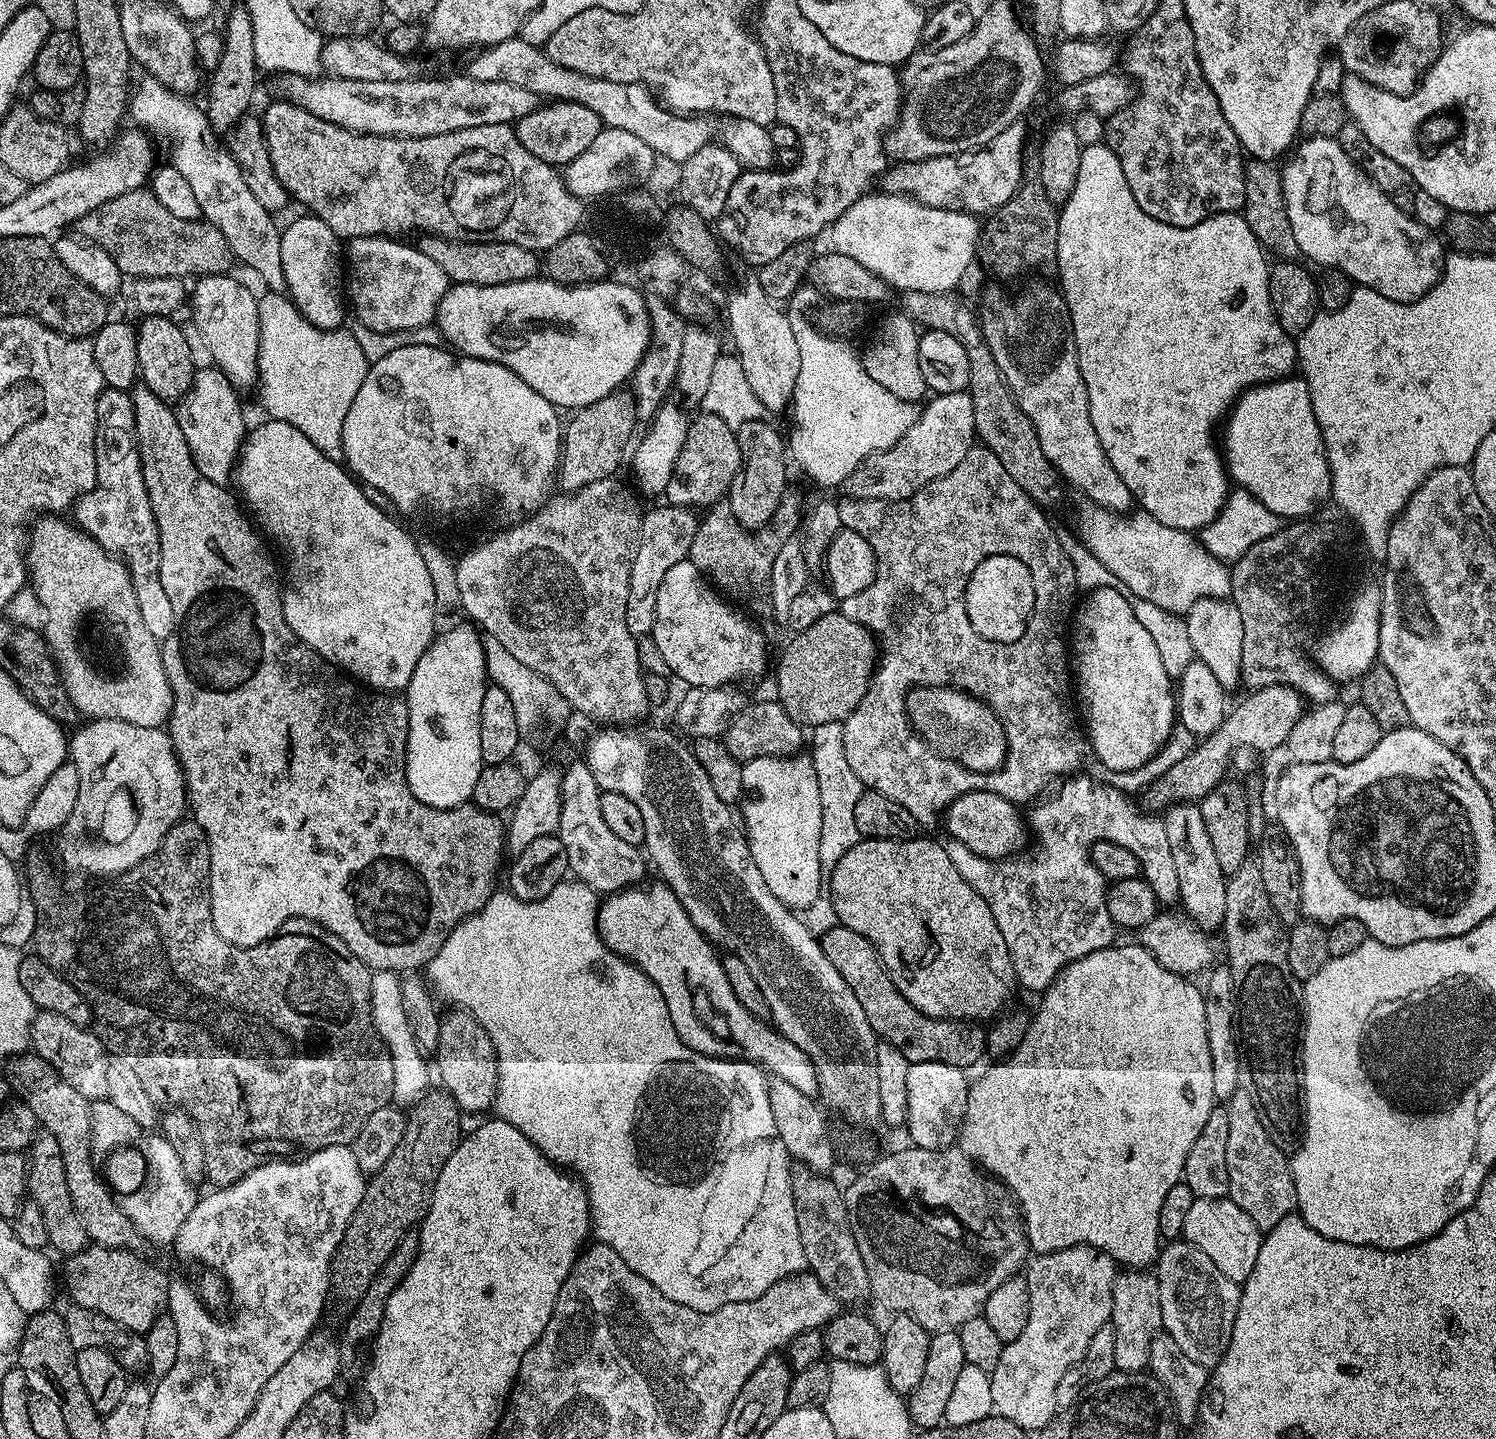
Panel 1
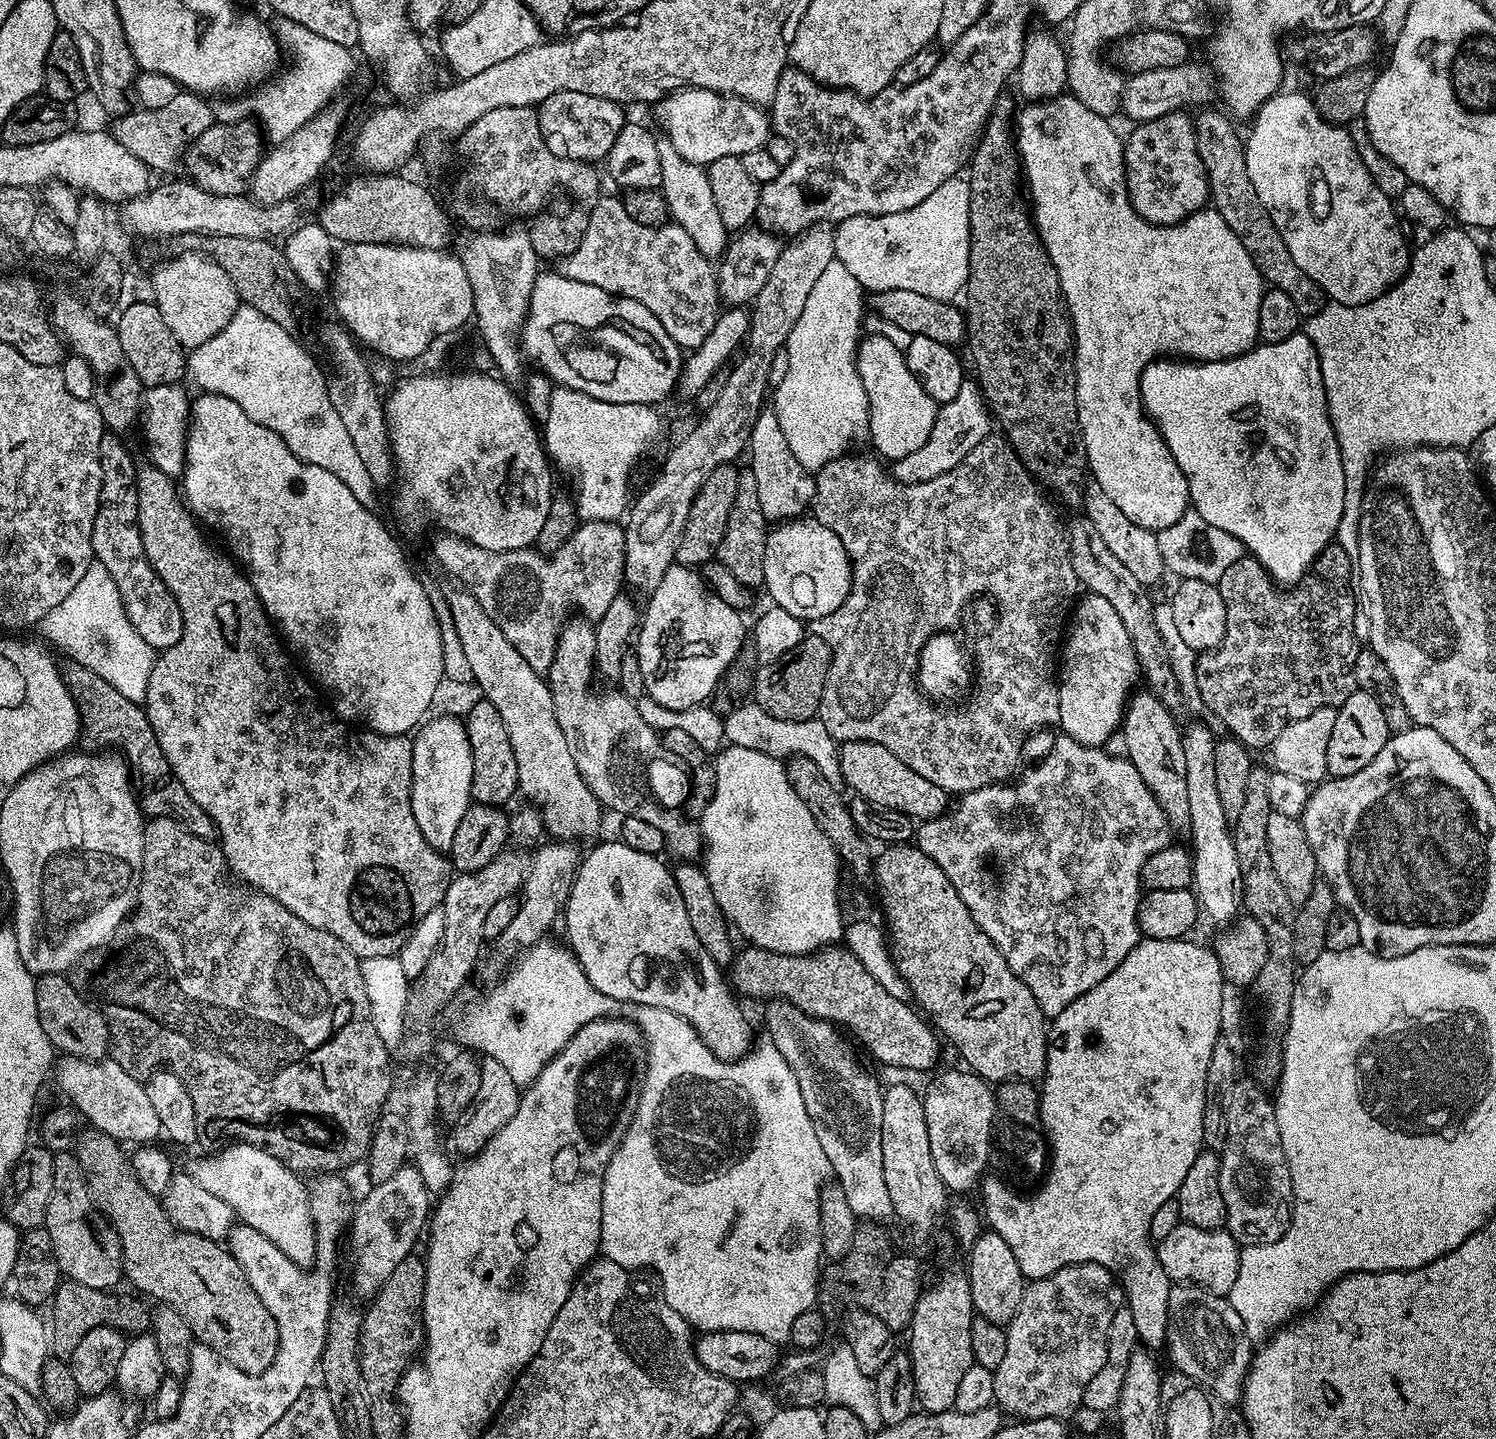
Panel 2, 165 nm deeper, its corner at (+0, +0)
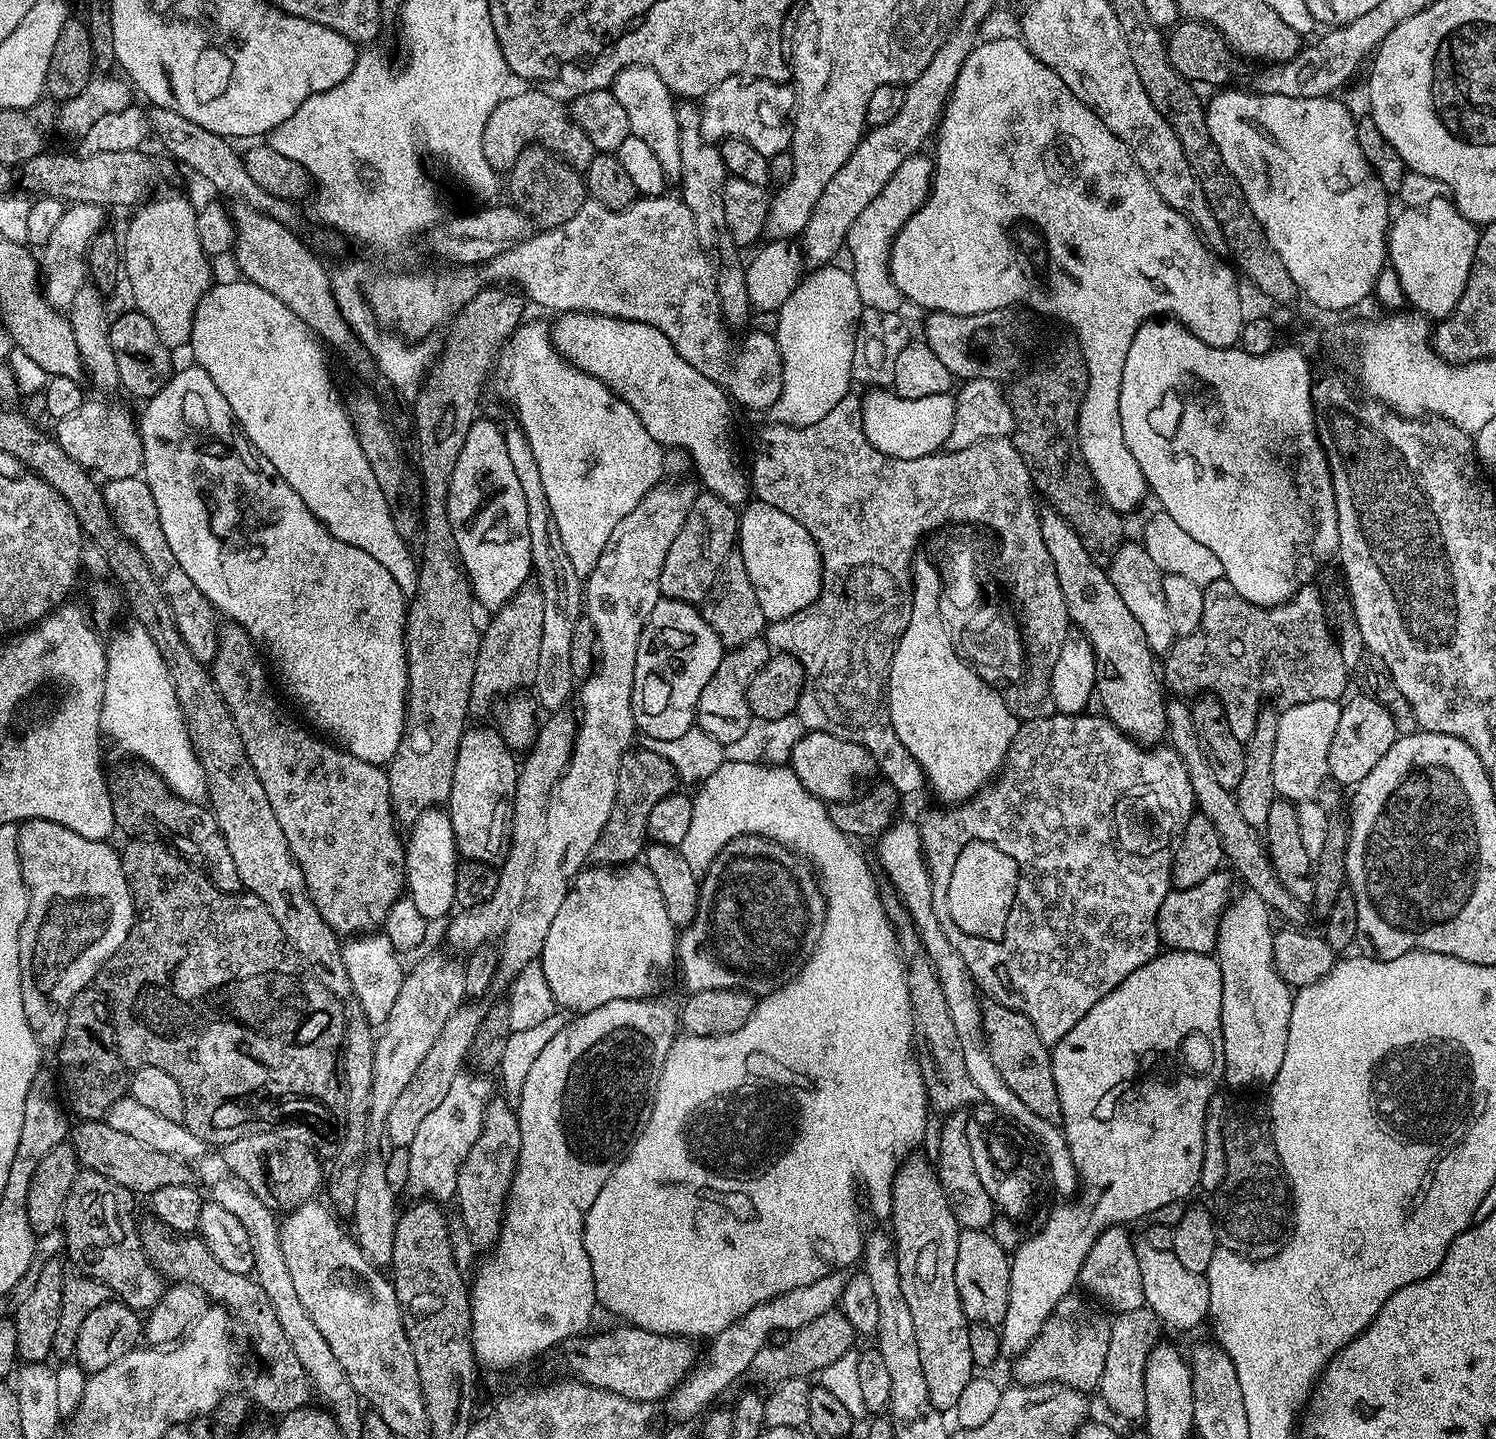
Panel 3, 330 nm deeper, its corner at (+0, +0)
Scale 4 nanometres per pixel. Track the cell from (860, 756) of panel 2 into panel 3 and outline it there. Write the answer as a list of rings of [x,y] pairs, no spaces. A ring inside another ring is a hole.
[[[805,731],[790,753],[790,767],[798,782],[819,800],[837,804],[857,795],[856,780],[871,781],[878,769],[870,750],[858,742],[850,742],[825,732]]]

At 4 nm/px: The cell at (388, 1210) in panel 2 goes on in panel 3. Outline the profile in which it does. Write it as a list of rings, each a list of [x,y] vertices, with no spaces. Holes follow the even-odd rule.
[[[464,1070],[456,1075],[450,1084],[450,1089],[442,1098],[442,1102],[430,1110],[426,1117],[422,1118],[421,1125],[418,1126],[417,1133],[414,1134],[413,1142],[408,1146],[410,1154],[409,1177],[407,1179],[407,1193],[414,1198],[435,1198],[439,1201],[451,1201],[455,1197],[457,1188],[458,1170],[461,1169],[462,1162],[465,1161],[466,1154],[478,1142],[478,1134],[482,1134],[482,1122],[484,1121],[484,1111],[486,1106],[494,1098],[492,1084],[488,1081],[487,1075],[476,1070]]]

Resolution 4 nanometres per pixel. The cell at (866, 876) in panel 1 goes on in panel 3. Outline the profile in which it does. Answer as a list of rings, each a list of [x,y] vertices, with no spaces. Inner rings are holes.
[[[992,1002],[984,1008],[984,1034],[988,1041],[988,1051],[992,1053],[994,1066],[1002,1074],[1002,1082],[1046,1122],[1060,1124],[1060,1103],[1058,1086],[1054,1086],[1054,1070],[1049,1045],[1042,1042],[1038,1030],[1020,1012]]]

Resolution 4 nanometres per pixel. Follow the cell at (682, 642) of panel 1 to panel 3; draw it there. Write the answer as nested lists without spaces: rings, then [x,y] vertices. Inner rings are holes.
[[[661,598],[654,606],[654,610],[650,610],[650,618],[646,622],[646,626],[642,630],[642,638],[638,638],[638,658],[634,662],[634,694],[632,695],[632,709],[634,710],[634,722],[637,729],[641,733],[645,732],[647,739],[671,741],[682,738],[696,723],[696,711],[699,706],[699,695],[706,687],[706,682],[713,677],[714,672],[718,669],[719,663],[722,662],[726,649],[724,644],[718,638],[718,634],[714,634],[714,630],[710,626],[710,622],[704,616],[703,611],[696,604],[687,604],[685,600],[670,600]]]

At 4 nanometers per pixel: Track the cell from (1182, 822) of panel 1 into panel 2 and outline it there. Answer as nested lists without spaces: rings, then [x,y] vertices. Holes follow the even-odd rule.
[[[1137,691],[1129,699],[1124,709],[1122,736],[1124,732],[1125,750],[1123,749],[1123,751],[1134,766],[1134,770],[1138,770],[1138,774],[1142,774],[1142,782],[1146,782],[1146,786],[1150,786],[1158,806],[1162,806],[1162,814],[1166,814],[1169,829],[1173,833],[1187,833],[1191,829],[1192,822],[1190,820],[1190,801],[1188,791],[1186,791],[1186,750],[1184,749],[1182,728],[1181,725],[1176,725],[1176,720],[1172,717],[1173,709],[1169,705],[1151,691],[1143,691]]]

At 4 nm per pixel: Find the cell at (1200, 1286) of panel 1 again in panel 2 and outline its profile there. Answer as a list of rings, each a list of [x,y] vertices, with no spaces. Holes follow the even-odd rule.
[[[1191,1282],[1173,1283],[1170,1290],[1169,1324],[1166,1336],[1166,1352],[1169,1352],[1172,1366],[1191,1378],[1204,1391],[1224,1404],[1243,1397],[1245,1378],[1254,1355],[1254,1346],[1246,1335],[1246,1326],[1242,1318],[1238,1318],[1238,1310],[1230,1306],[1230,1302],[1223,1296],[1215,1296],[1206,1288],[1201,1288]]]

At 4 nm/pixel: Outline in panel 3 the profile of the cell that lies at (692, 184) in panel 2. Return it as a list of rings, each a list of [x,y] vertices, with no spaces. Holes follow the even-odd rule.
[[[631,64],[626,66],[612,79],[610,89],[614,98],[626,110],[626,119],[630,122],[630,133],[633,136],[642,138],[646,146],[658,157],[658,163],[662,166],[662,174],[669,182],[679,181],[682,174],[682,150],[678,147],[678,116],[674,95],[644,64]]]

